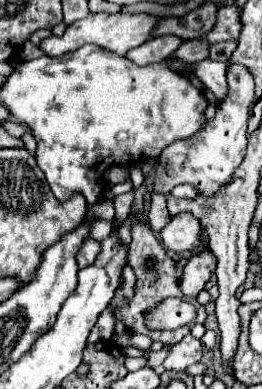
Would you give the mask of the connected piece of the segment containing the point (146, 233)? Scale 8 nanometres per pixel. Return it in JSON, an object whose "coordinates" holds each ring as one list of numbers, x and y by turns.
{"coordinates":[[133,222,133,240,129,244,129,252,127,252,127,264,135,270,137,274,137,286,135,286,135,296,129,300,127,306,119,308,117,310,117,320,123,320,127,330,131,332,137,332,137,334,145,334,157,342,162,342,165,346,173,346,180,342,188,333,190,333,190,327,180,327,174,331,171,330,149,330,145,326,145,314,147,310,151,310,153,306,157,306,163,298,169,298,169,296,175,296,175,298,181,298,181,300,187,300,185,294,179,290,179,284,177,284,177,278,175,278,175,262,167,256,165,248,161,246,161,242,157,240,157,236,153,234,153,230,145,224,145,222]]}

